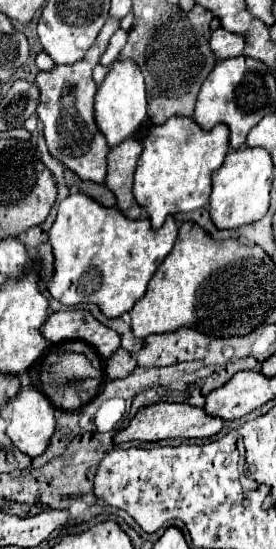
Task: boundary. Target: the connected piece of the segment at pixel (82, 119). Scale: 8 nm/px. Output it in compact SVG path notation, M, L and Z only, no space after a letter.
M108 17L100 35L96 37L94 47L74 65L56 65L50 71L40 71L36 75L36 85L40 89L40 103L36 109L38 119L44 123L44 137L50 153L62 161L68 169L72 169L80 179L104 183L108 163L108 143L102 135L102 131L96 125L94 119L94 95L96 95L96 83L92 79L92 71L96 65L100 65L100 57L104 55L110 37L120 29L118 17Z

